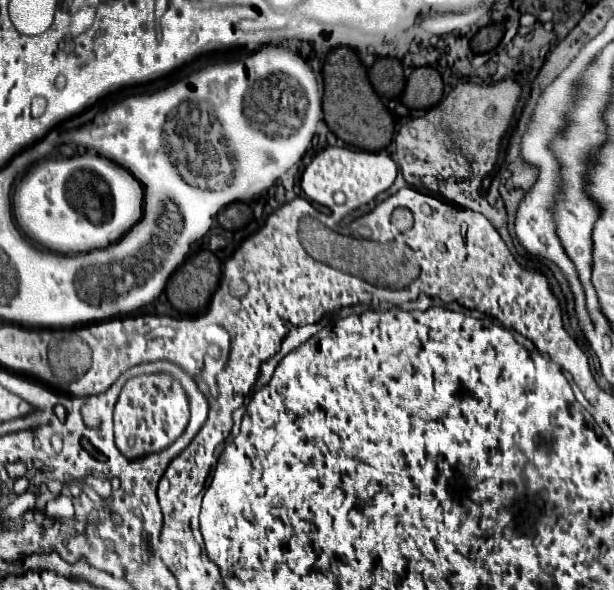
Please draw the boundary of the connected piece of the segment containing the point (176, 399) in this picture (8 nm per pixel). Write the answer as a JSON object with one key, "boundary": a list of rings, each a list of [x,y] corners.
{"boundary":[[[149,373],[129,379],[113,413],[115,445],[127,459],[169,447],[189,423],[189,399],[183,385],[169,373]]]}

